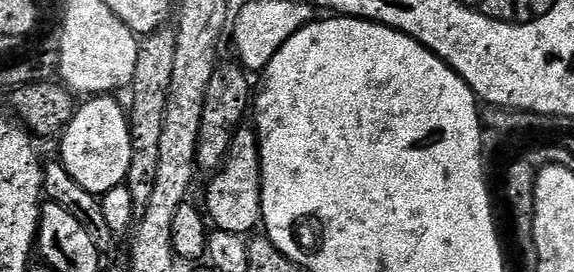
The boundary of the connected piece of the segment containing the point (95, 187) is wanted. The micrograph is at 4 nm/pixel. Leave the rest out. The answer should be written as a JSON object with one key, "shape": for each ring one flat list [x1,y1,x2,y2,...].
{"shape":[[90,96,86,102,77,107,74,118,67,124,60,135,62,154,60,161,68,168,68,176,80,184,80,188,88,188,88,192,96,195,107,194,112,188,123,185,128,176,128,164,132,164,132,148,134,141,130,135,130,120,127,111,117,102,114,96]]}

